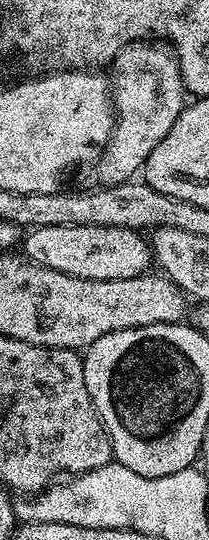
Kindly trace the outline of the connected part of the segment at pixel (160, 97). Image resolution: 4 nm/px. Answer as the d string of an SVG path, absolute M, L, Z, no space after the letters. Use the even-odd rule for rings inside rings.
M161 39L129 41L112 62L112 104L114 130L110 141L96 162L99 186L119 185L131 180L145 166L148 155L172 131L172 123L180 119L180 111L188 104L182 67L173 48Z

